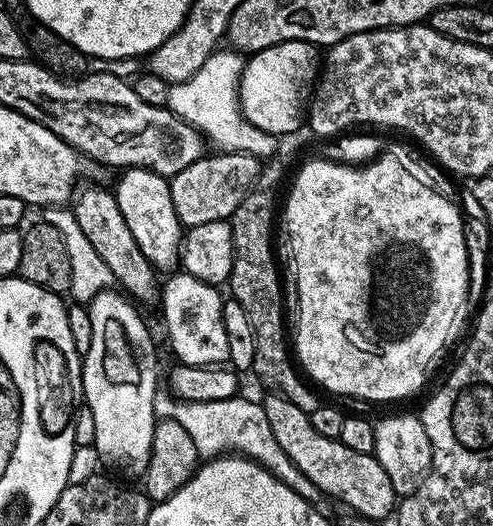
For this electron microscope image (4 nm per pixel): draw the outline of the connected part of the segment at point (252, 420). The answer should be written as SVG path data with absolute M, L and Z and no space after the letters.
M159 390L154 397L154 413L158 419L171 419L179 423L182 428L192 437L196 444L199 456L203 460L209 461L223 453L233 453L243 459L251 459L253 463L258 463L272 477L276 477L288 489L300 493L304 501L315 505L323 502L322 491L296 465L292 465L292 457L280 449L276 441L276 436L272 433L272 428L268 425L268 413L264 413L261 402L253 403L250 399L235 397L224 401L184 401L176 399L170 394L169 390Z

